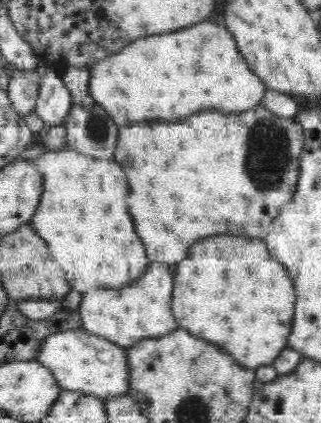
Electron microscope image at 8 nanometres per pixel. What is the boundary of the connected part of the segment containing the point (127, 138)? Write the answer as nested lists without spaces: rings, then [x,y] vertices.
[[[262,105],[254,109],[241,112],[230,113],[225,115],[219,111],[201,111],[201,113],[193,113],[191,117],[185,117],[181,121],[173,121],[173,123],[141,123],[141,125],[131,125],[131,127],[121,127],[119,129],[119,139],[117,139],[117,147],[115,147],[115,161],[119,165],[123,165],[123,171],[127,173],[127,181],[131,185],[131,197],[129,197],[129,213],[135,221],[135,231],[139,233],[145,249],[147,249],[147,257],[151,257],[151,261],[157,263],[179,263],[187,257],[189,247],[203,237],[213,237],[213,235],[249,235],[249,237],[265,237],[265,229],[271,225],[271,221],[279,215],[279,211],[291,204],[292,197],[298,184],[299,162],[302,155],[303,145],[305,145],[305,132],[302,125],[298,124],[294,118],[284,118],[276,113],[268,111]]]

